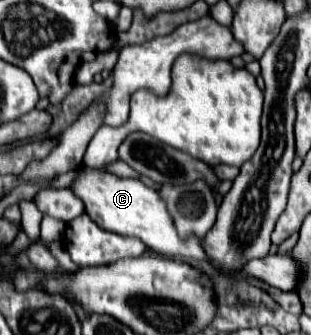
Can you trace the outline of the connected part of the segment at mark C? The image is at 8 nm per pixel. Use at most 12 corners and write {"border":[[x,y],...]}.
{"border":[[82,167],[84,213],[164,255],[206,259],[180,241],[166,203],[138,179]]}

